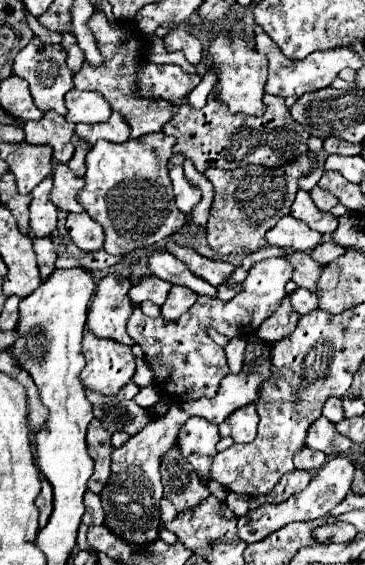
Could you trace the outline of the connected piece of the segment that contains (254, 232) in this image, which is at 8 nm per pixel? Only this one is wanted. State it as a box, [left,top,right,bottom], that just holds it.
[205,156,311,254]

